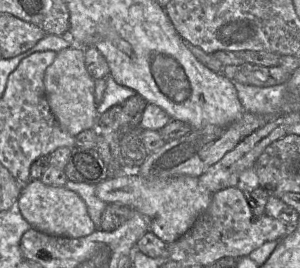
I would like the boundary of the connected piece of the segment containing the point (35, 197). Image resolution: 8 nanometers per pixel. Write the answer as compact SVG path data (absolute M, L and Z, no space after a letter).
M31 179L24 185L18 205L22 216L31 227L50 236L80 238L97 230L83 199L64 186L49 186L40 179Z

